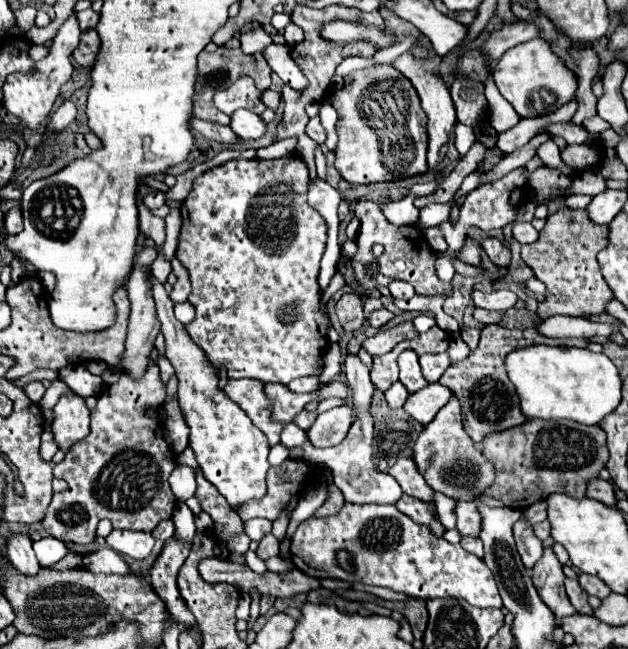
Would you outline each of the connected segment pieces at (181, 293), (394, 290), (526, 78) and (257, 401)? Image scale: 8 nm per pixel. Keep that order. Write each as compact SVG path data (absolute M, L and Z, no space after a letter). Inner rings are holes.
M174 263L172 269L174 269L178 281L176 281L176 285L172 287L172 293L170 293L168 297L170 297L172 303L176 305L176 303L184 303L184 301L188 299L188 295L190 295L190 279L188 279L188 273L184 271L184 267L182 267L180 263Z
M394 281L388 285L388 289L394 299L412 299L414 297L414 287L410 287L410 283L406 283L406 281Z
M532 39L522 45L508 49L502 59L494 65L494 81L500 95L514 107L514 111L524 117L542 117L554 113L558 107L568 103L576 93L574 73L550 51L550 45L544 39ZM532 101L532 111L530 111Z
M228 379L224 385L224 391L226 391L226 397L238 403L238 407L252 419L252 423L260 431L264 431L264 435L268 437L268 443L276 445L280 443L280 433L284 425L272 419L270 401L262 391L264 385L266 383L258 379Z

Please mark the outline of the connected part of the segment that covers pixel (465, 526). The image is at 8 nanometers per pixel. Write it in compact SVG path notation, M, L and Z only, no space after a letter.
M458 503L456 505L456 515L458 515L458 531L460 535L472 535L478 537L482 517L478 515L476 503Z

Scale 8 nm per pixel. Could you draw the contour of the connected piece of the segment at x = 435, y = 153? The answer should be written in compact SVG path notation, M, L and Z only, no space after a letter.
M420 35L418 39L428 45L430 57L428 57L426 61L420 61L420 59L414 59L414 57L410 55L410 51L408 51L408 53L400 55L392 65L394 65L406 79L410 79L410 83L414 85L414 89L416 89L418 95L420 95L422 109L424 109L426 115L428 115L428 169L432 171L432 169L444 159L444 155L446 155L446 151L448 151L448 141L450 141L450 135L452 135L452 129L454 129L454 123L456 123L456 111L454 111L454 103L452 103L452 97L450 97L448 87L446 87L444 81L436 75L436 67L442 63L442 59L432 51L430 41L428 41L424 35Z

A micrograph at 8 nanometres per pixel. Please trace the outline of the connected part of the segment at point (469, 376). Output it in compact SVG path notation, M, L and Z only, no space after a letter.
M486 325L482 329L482 337L480 337L478 347L474 351L470 351L470 355L466 359L448 367L448 371L445 371L440 378L439 383L445 387L450 387L450 390L455 394L458 392L458 397L464 397L464 429L478 447L482 445L482 439L486 435L522 425L526 421L526 417L520 411L520 403L518 403L518 395L514 391L514 385L510 383L510 379L506 375L504 359L506 359L508 351L514 351L518 347L528 347L534 343L586 348L590 339L548 338L538 335L536 329L506 329L502 325Z

